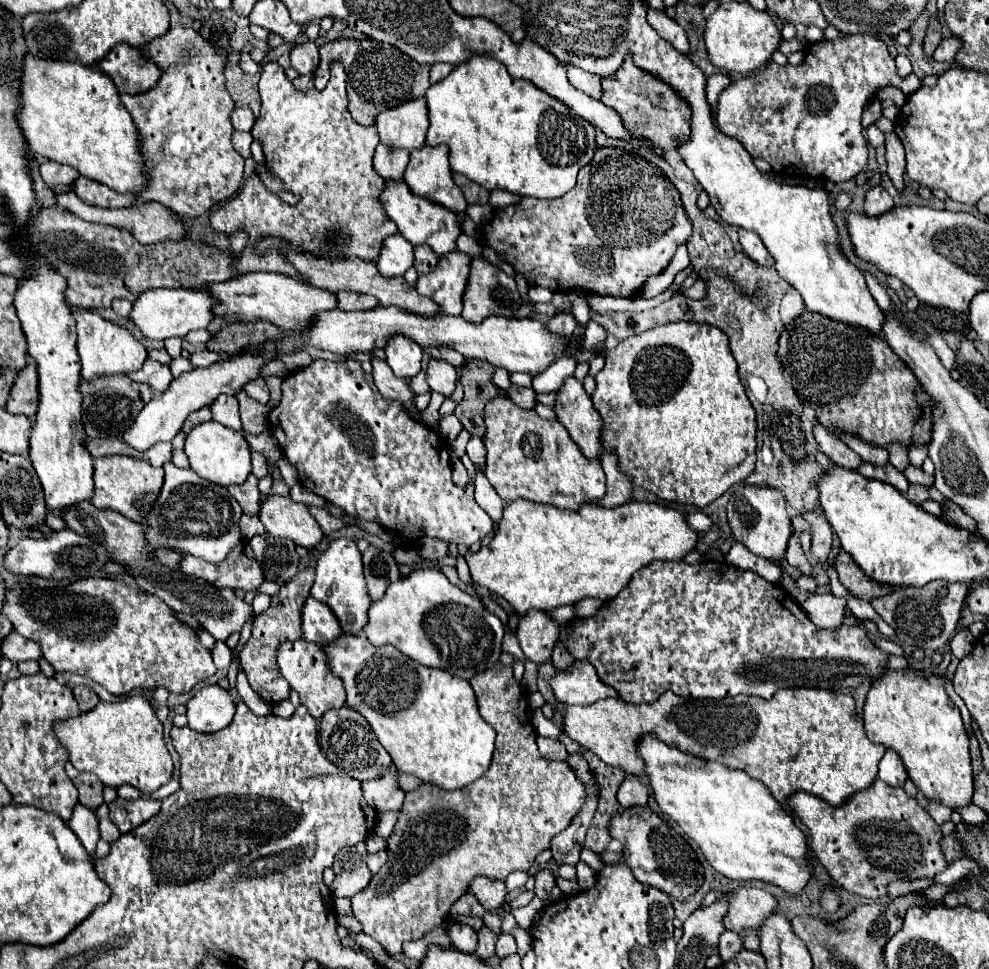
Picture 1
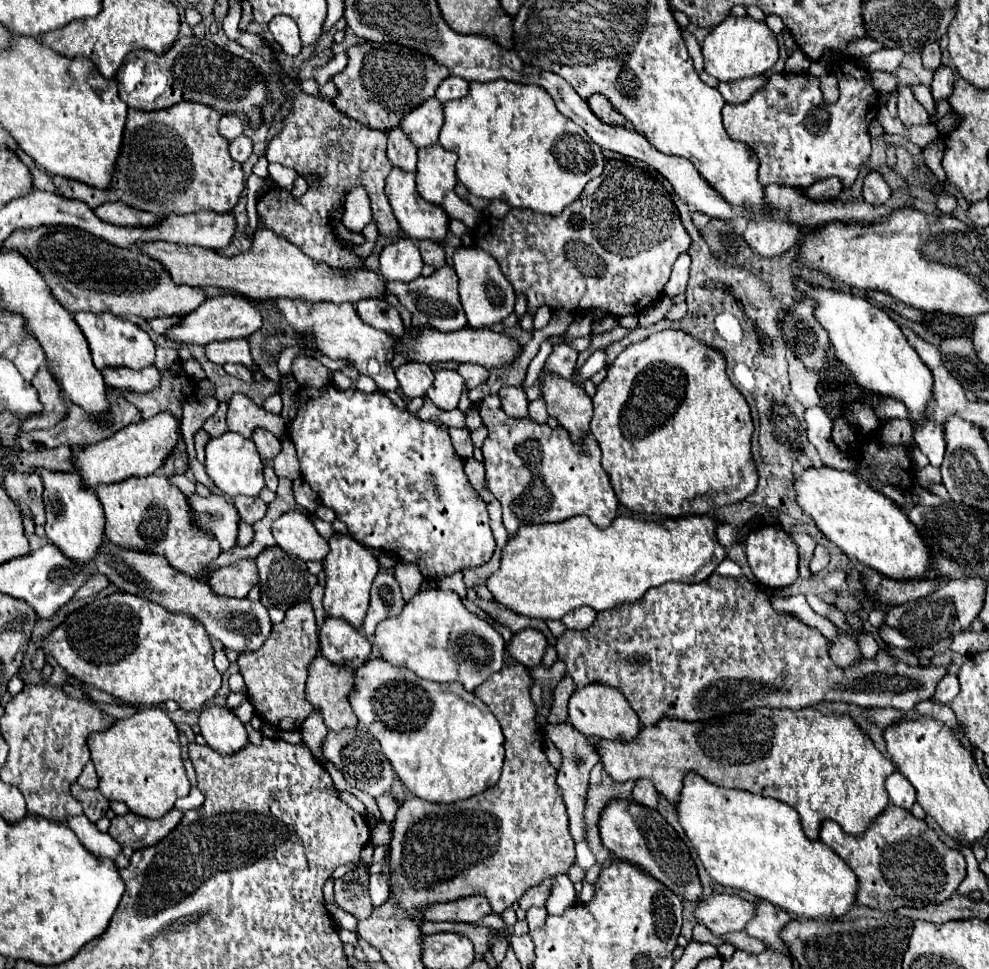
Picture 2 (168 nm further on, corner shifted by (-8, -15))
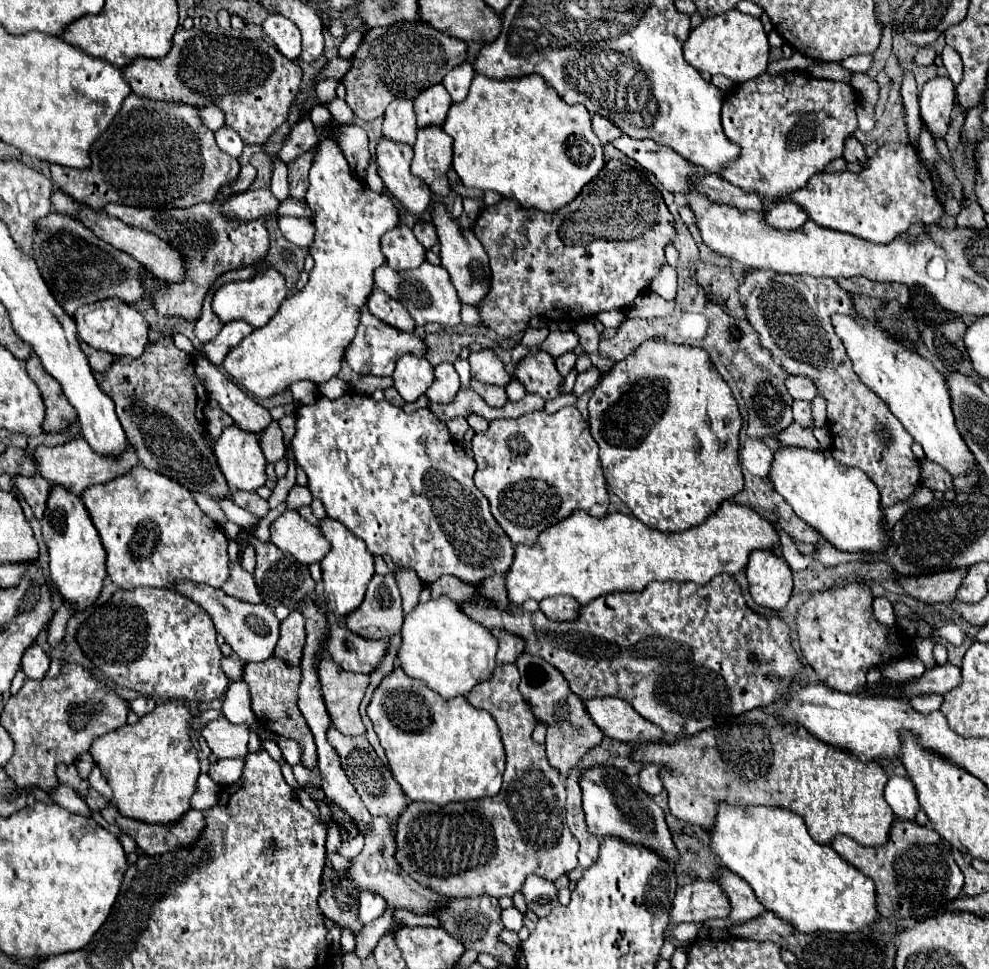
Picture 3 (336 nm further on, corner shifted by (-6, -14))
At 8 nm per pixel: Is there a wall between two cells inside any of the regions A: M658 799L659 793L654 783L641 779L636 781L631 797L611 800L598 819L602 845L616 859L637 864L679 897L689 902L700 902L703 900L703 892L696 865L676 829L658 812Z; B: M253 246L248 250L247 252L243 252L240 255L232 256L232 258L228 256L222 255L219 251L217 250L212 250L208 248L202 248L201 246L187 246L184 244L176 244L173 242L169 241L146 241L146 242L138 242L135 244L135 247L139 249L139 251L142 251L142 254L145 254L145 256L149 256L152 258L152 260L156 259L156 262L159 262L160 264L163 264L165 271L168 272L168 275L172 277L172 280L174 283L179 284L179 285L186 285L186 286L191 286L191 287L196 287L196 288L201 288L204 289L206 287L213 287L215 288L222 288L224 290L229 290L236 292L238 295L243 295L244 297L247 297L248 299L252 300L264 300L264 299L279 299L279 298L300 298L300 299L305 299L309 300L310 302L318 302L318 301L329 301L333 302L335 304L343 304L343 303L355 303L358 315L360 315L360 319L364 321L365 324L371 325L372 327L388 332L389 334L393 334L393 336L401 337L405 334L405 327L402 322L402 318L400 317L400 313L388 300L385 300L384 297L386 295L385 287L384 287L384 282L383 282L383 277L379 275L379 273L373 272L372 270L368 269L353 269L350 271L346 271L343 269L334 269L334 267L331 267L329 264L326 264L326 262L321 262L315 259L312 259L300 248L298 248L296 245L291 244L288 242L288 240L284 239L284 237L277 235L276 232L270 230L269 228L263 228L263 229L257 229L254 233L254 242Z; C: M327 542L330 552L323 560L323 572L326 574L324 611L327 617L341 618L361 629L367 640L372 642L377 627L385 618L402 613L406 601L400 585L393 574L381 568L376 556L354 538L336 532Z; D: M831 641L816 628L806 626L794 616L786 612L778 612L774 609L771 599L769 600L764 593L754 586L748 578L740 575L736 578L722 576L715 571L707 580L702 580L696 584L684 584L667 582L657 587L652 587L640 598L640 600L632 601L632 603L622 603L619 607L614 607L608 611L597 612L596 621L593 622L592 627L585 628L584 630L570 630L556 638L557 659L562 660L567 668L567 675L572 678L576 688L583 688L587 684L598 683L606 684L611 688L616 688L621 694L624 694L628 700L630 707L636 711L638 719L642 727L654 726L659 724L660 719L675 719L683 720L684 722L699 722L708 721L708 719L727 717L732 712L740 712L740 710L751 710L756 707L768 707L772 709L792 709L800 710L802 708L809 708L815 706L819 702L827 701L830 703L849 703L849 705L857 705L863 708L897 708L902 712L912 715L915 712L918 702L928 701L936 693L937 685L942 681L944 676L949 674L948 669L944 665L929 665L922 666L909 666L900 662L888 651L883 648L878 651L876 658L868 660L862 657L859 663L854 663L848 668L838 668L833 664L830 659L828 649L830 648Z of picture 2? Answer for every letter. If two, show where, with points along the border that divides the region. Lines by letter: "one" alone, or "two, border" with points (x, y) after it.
A: two, border (631, 796), (636, 802), (644, 806), (656, 808)
B: two, border (383, 298), (368, 297), (354, 302)
C: two, border (382, 570), (372, 580), (368, 607), (361, 622), (361, 628)
D: one

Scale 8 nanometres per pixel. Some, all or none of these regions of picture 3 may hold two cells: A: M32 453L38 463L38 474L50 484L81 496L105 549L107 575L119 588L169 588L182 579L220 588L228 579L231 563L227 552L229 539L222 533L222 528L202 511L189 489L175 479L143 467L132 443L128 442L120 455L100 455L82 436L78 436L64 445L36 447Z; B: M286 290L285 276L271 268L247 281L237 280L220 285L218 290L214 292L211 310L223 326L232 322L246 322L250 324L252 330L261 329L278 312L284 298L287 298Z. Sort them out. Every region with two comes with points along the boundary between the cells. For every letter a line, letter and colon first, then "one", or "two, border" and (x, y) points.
A: two, border (139, 464), (107, 482), (92, 484), (81, 496)
B: one

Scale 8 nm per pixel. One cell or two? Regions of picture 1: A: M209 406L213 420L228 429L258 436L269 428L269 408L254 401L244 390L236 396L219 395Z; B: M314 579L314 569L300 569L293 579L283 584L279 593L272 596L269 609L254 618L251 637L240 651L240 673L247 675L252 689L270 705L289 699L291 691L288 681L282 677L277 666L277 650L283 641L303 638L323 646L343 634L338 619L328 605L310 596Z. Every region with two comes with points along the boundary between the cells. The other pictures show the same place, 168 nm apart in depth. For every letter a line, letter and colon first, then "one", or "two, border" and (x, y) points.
A: two, border (235, 396), (240, 417), (240, 427), (242, 429)
B: two, border (309, 595), (303, 603), (300, 614), (300, 627), (303, 637)

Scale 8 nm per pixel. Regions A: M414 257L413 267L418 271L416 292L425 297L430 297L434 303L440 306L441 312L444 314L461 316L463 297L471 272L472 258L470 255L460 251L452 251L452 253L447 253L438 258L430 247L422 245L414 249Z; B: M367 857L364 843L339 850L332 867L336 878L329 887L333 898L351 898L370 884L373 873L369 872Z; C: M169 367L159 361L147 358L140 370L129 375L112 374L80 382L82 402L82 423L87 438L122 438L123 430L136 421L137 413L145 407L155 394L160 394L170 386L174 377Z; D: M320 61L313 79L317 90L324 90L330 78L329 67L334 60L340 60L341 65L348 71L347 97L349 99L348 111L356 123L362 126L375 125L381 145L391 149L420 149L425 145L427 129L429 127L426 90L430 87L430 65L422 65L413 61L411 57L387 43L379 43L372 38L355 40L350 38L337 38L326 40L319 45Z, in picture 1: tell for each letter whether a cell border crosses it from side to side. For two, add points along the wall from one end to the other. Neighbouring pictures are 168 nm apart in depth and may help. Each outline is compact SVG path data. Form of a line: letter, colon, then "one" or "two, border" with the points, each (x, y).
A: two, border (439, 258), (430, 272), (418, 274)
B: one
C: two, border (128, 376), (136, 381), (146, 383), (155, 393)
D: two, border (424, 97), (421, 96), (407, 100), (402, 104), (382, 110), (375, 117), (375, 124)

